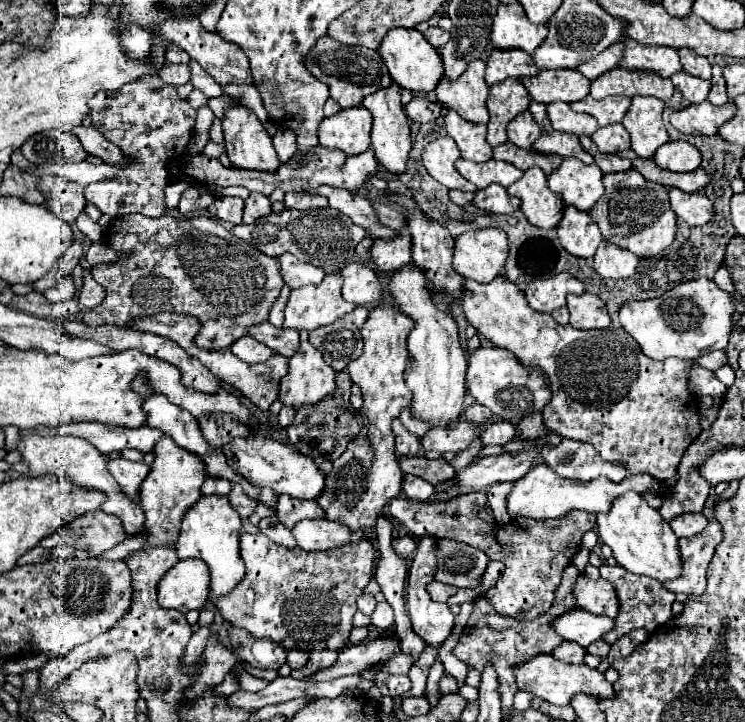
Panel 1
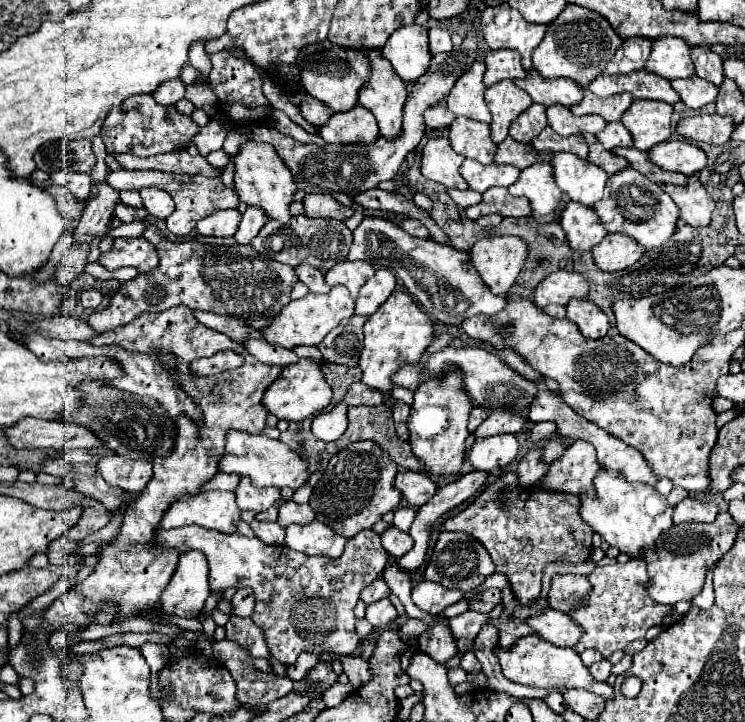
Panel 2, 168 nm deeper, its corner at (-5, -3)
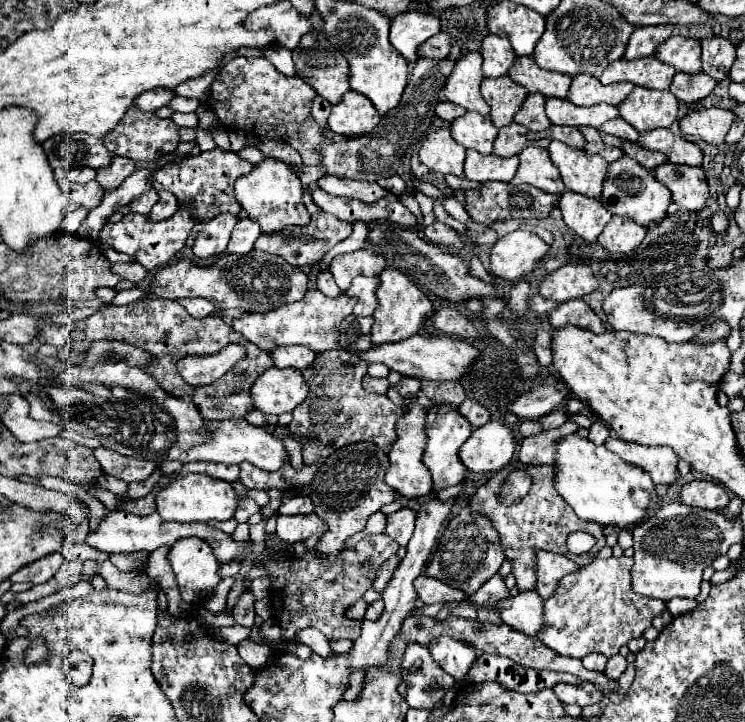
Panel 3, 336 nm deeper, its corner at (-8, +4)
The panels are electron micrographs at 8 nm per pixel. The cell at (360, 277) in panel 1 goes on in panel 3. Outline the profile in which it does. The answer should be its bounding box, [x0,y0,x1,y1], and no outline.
[329,250,385,292]

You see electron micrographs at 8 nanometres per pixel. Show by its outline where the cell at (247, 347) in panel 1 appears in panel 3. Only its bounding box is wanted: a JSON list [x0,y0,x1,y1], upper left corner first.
[271,346,315,370]

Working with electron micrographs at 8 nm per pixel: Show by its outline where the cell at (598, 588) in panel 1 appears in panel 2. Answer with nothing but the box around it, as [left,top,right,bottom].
[548,575,590,613]

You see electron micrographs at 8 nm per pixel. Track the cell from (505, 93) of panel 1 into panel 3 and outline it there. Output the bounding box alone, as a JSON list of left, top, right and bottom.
[481,76,527,128]

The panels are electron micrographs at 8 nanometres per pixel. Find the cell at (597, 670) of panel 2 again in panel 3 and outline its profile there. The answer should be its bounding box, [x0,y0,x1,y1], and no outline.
[605,654,627,680]

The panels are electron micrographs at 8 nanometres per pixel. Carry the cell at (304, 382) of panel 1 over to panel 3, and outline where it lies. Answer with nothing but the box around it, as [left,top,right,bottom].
[251,368,309,414]

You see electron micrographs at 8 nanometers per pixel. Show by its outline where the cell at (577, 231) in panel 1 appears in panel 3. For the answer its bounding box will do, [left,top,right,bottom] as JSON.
[559,190,611,242]

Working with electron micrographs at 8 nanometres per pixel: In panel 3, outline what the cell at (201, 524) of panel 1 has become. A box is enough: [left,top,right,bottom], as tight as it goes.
[157,474,243,522]

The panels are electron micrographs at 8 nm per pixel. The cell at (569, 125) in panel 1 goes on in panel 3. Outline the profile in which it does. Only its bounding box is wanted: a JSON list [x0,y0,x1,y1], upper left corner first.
[547,98,619,128]

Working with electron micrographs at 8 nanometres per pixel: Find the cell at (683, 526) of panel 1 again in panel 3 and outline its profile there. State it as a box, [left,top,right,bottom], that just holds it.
[681,480,729,510]

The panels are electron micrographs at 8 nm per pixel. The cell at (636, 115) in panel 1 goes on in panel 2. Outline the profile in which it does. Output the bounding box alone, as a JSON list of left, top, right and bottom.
[622,99,672,151]

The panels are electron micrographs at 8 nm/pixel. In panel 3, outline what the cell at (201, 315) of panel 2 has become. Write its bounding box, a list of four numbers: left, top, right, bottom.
[179,298,219,318]

